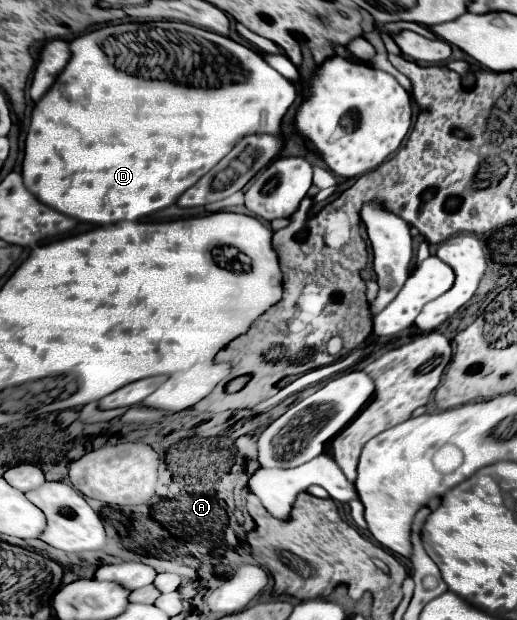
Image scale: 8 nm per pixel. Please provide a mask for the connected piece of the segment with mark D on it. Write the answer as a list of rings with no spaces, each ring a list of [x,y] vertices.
[[[148,22],[148,24],[114,24],[104,26],[94,32],[82,34],[70,42],[72,58],[60,72],[56,84],[36,102],[32,112],[30,130],[26,136],[26,156],[22,164],[22,178],[26,188],[46,206],[68,214],[82,222],[94,224],[114,224],[122,220],[138,220],[156,210],[172,206],[180,194],[194,186],[206,172],[210,172],[240,138],[248,134],[282,134],[282,118],[298,100],[298,88],[274,68],[270,68],[258,52],[242,46],[226,36],[182,24],[182,22]]]

